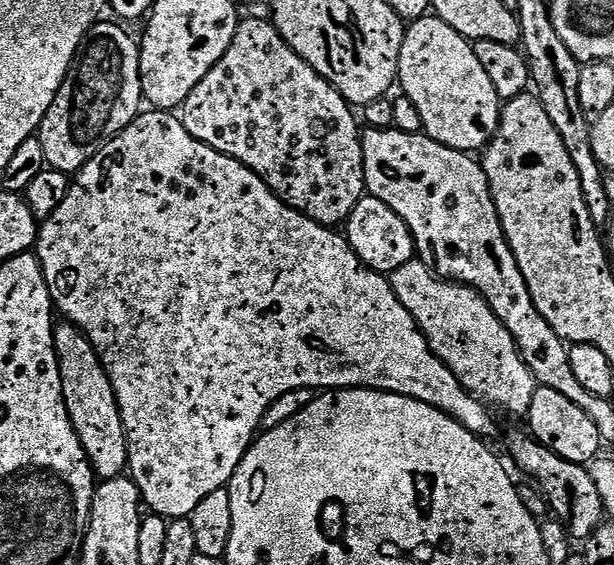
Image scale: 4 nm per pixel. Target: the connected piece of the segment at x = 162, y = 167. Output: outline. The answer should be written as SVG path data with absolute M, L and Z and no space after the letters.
M170 111L146 112L73 174L64 203L41 222L36 254L43 267L53 308L61 315L63 313L66 316L63 318L90 341L106 369L126 432L128 476L136 483L142 504L151 514L167 519L189 518L200 499L212 495L212 491L227 488L236 467L240 467L244 455L254 444L268 407L272 407L280 395L288 395L288 391L297 389L379 389L404 395L436 407L478 437L490 439L494 433L491 410L467 391L450 368L431 351L422 328L390 286L389 276L366 268L341 232L285 205L251 169L244 167L244 163L188 135L181 116Z

